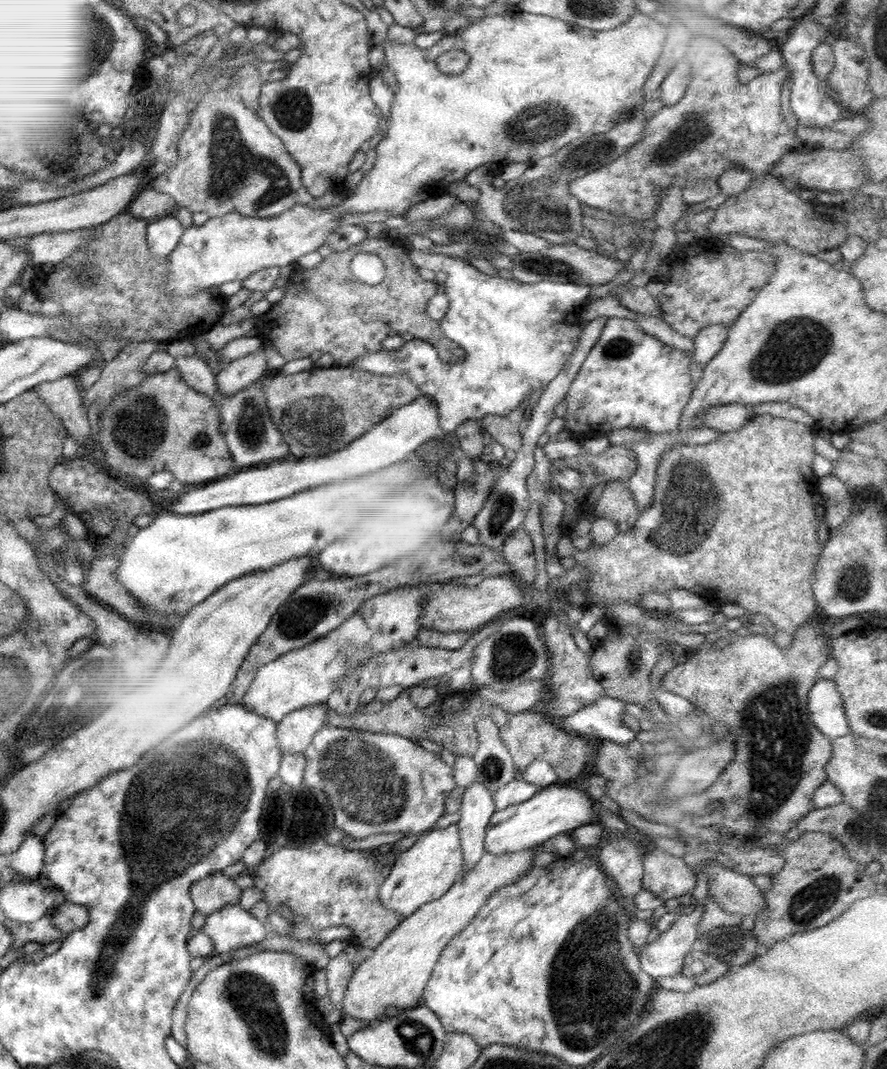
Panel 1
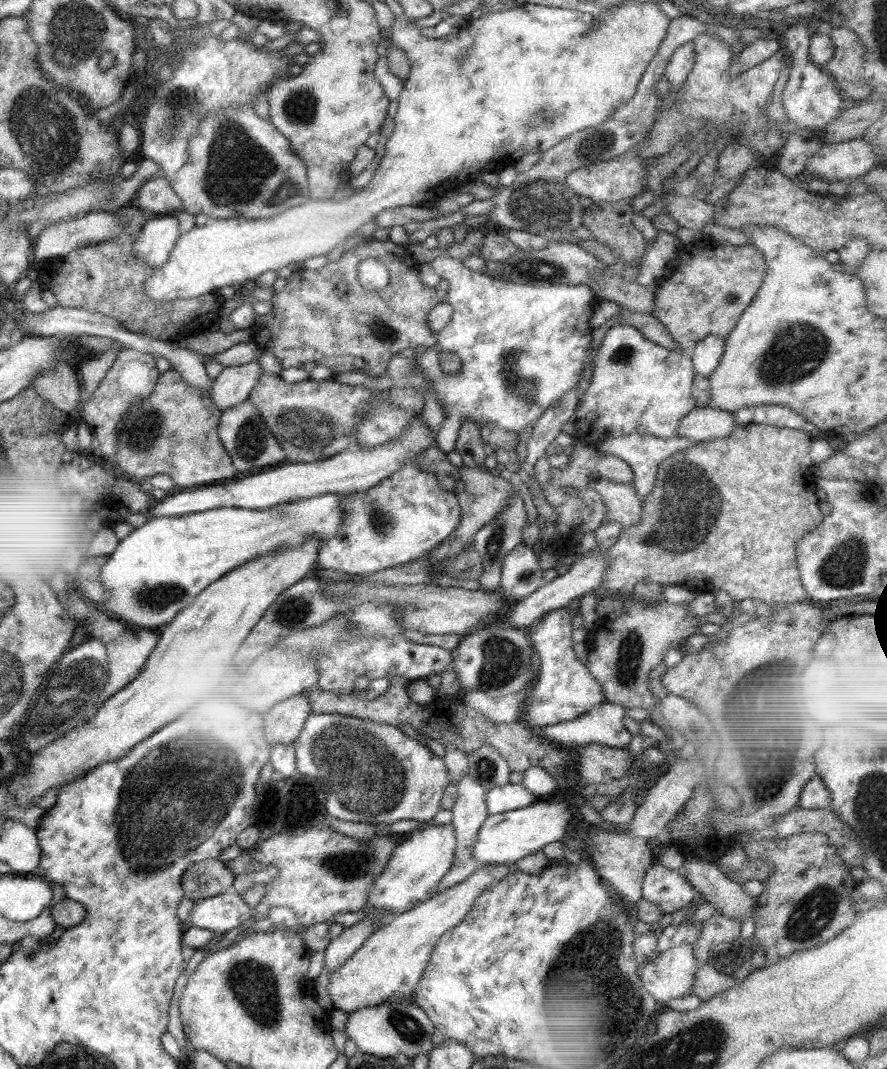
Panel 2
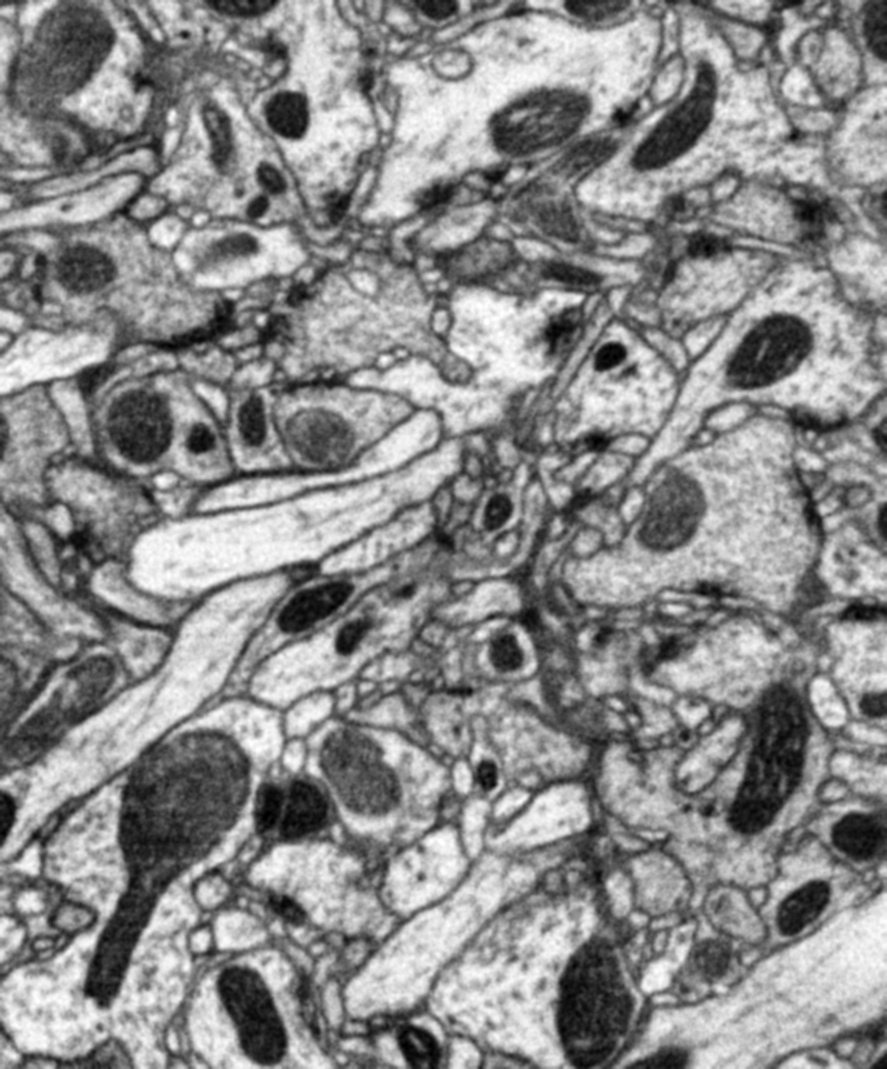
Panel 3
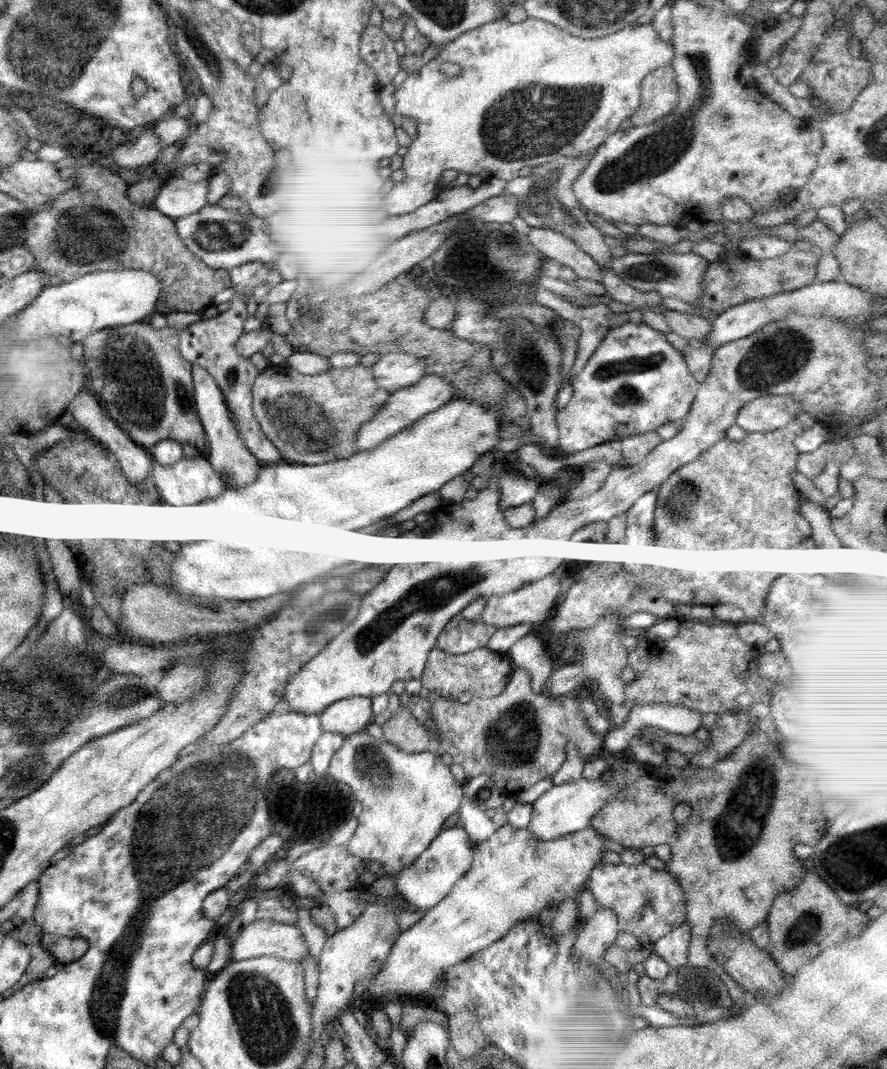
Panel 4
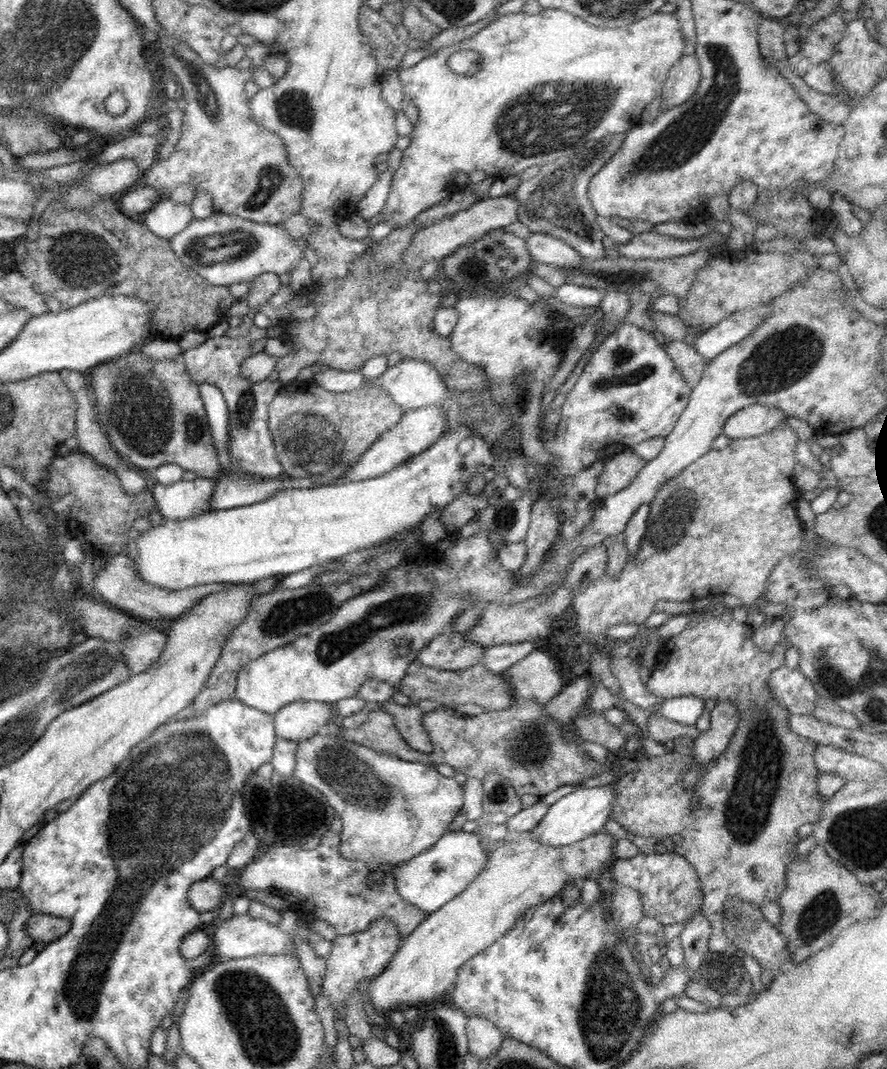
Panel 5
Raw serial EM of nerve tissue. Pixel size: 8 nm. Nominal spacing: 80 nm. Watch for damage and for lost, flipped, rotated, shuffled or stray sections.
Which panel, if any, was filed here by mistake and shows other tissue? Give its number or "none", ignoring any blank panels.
none

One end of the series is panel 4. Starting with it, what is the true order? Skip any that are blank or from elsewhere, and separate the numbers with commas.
4, 5, 3, 1, 2

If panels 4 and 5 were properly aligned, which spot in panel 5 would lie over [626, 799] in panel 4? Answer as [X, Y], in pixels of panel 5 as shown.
[646, 794]

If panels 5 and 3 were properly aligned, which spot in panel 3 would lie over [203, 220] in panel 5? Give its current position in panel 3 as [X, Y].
[204, 227]

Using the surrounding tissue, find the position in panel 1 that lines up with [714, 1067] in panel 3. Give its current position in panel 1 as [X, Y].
[722, 1051]

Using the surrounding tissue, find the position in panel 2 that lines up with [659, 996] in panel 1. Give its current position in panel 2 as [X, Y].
[659, 1015]

